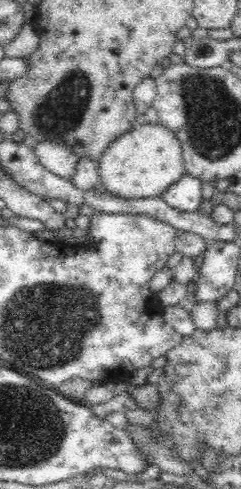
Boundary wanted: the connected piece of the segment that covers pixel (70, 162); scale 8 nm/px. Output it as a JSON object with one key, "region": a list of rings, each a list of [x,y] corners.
{"region":[[[46,141],[38,142],[34,152],[45,169],[69,181],[73,177],[79,156],[75,155],[71,148],[57,142]]]}

